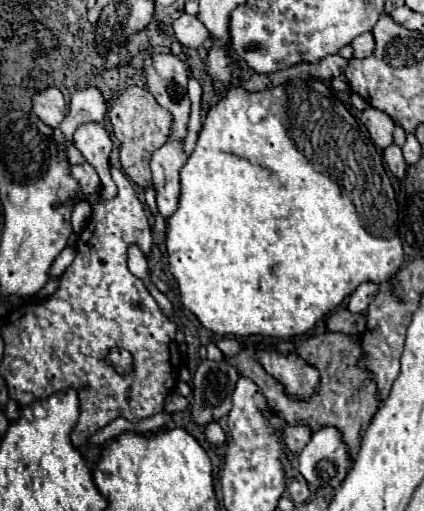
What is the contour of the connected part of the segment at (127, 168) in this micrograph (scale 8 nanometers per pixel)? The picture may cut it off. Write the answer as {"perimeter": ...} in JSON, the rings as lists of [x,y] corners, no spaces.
{"perimeter":[[[130,86],[112,106],[110,106],[110,122],[114,126],[114,136],[120,140],[120,162],[124,166],[124,172],[130,180],[134,180],[138,186],[146,188],[150,184],[150,154],[162,146],[170,134],[172,118],[170,112],[162,106],[158,106],[156,98],[146,90],[138,86]]]}

